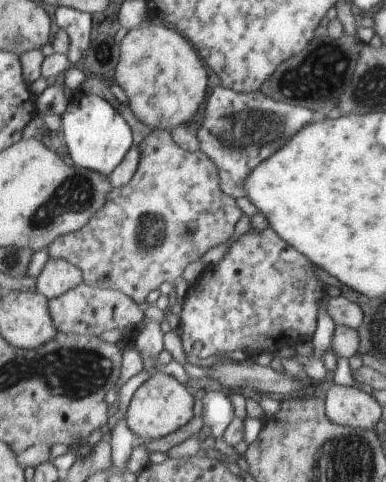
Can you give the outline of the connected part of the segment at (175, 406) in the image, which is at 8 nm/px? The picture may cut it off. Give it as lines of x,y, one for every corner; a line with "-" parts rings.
153,370
147,381
135,391
126,412
128,427
136,439
154,441
179,430
193,418
193,396
175,377

